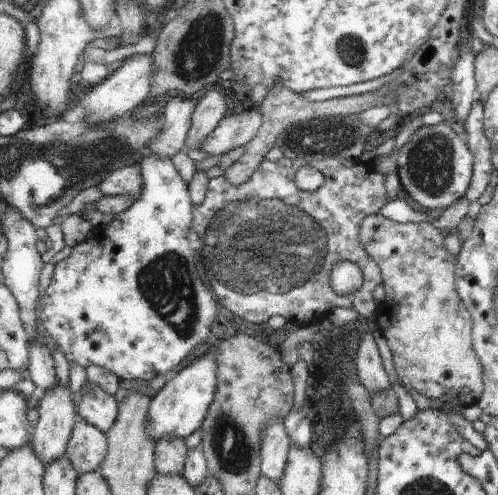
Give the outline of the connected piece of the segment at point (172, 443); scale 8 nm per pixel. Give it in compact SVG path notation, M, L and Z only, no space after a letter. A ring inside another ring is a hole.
M162 438L157 441L157 467L166 476L185 476L188 460L187 440L184 438Z

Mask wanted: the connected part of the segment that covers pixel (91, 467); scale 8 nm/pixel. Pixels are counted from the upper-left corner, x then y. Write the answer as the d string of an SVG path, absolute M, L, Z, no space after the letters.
M78 418L67 455L82 475L99 472L109 455L108 433L86 418Z

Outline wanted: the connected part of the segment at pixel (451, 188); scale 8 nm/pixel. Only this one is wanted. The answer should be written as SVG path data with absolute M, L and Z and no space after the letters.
M444 122L420 127L399 149L397 172L402 194L424 208L448 208L466 194L473 175L473 156L464 139Z

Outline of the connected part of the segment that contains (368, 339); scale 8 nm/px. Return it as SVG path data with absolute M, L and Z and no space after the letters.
M364 334L359 339L355 366L362 386L365 386L369 394L392 389L374 338L370 334Z

